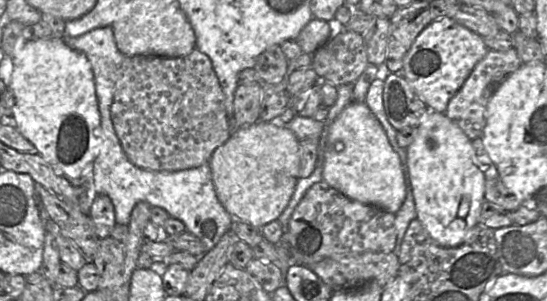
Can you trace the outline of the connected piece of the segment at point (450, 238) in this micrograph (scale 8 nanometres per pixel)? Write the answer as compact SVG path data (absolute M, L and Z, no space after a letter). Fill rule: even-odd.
M428 110L407 150L409 179L418 220L443 247L457 247L478 225L485 202L485 176L478 168L472 141L446 114Z

